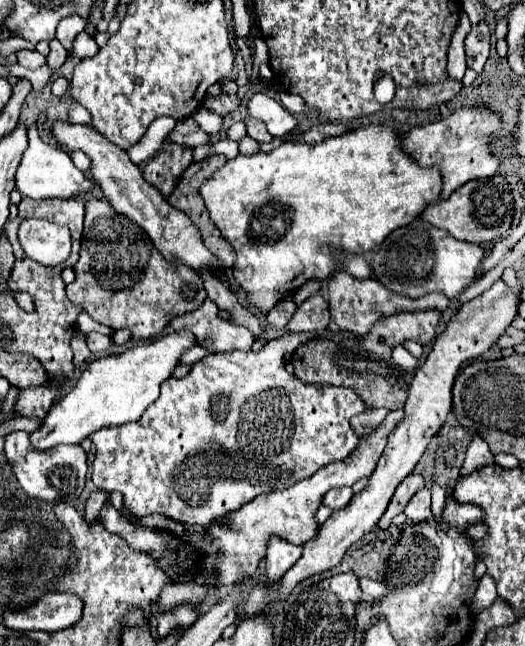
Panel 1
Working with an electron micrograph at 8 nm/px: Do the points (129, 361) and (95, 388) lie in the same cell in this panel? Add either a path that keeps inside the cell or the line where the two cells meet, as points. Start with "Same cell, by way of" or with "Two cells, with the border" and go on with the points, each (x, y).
Same cell, by way of (108, 376)

